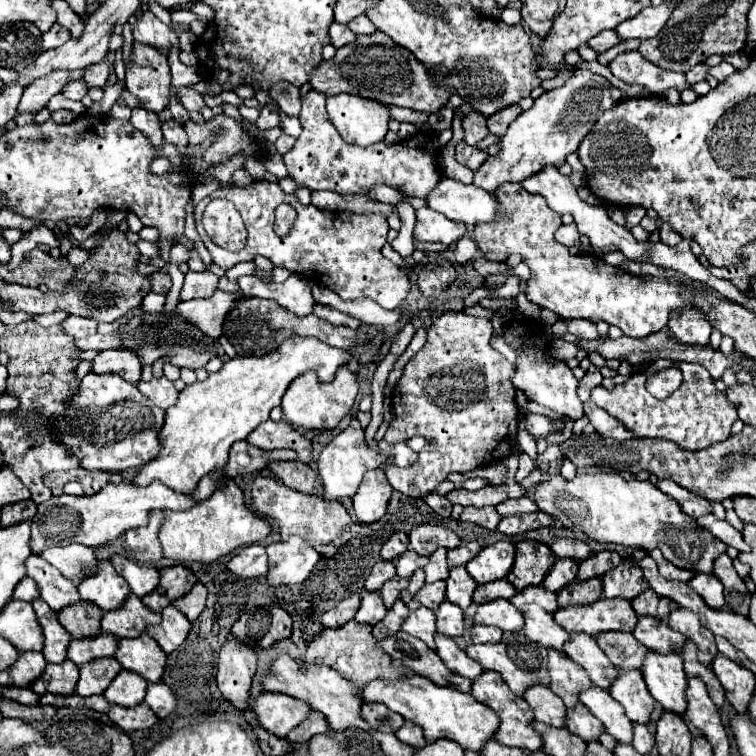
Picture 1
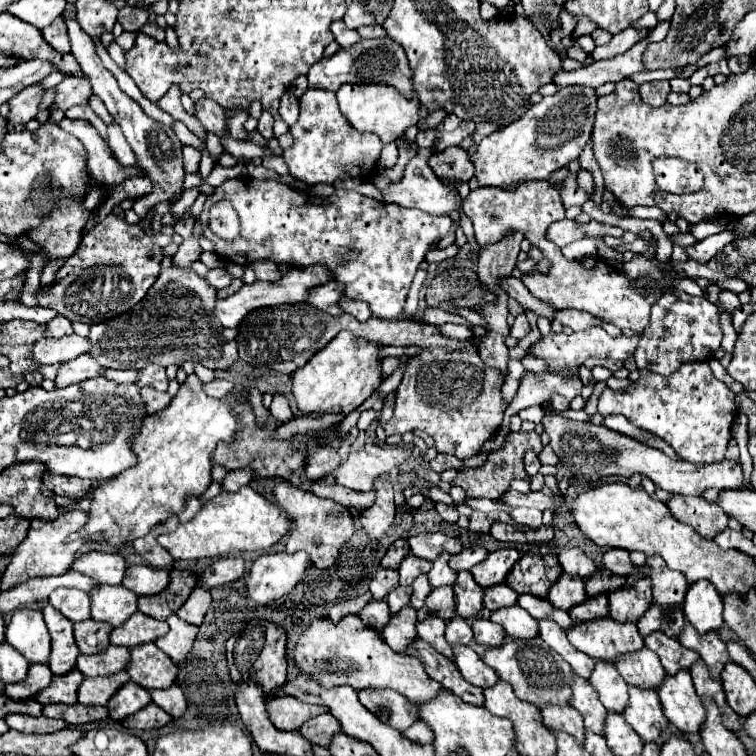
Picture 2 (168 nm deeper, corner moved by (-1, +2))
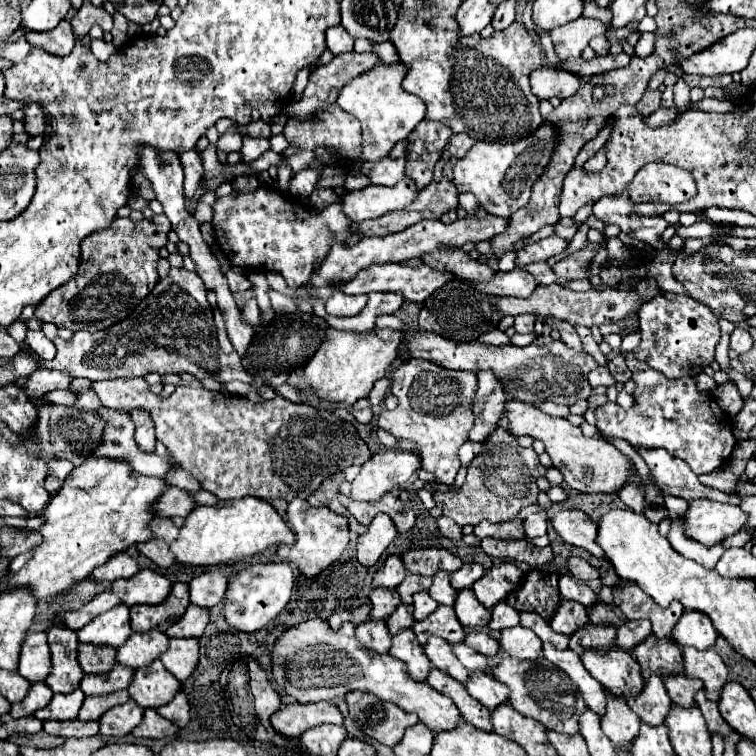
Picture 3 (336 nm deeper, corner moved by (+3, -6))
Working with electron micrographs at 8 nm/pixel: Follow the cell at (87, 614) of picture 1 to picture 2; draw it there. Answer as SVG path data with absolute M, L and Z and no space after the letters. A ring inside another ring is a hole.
M93 619L75 623L75 641L77 647L83 655L93 655L93 653L101 653L109 647L109 635L111 635L111 627L97 623Z

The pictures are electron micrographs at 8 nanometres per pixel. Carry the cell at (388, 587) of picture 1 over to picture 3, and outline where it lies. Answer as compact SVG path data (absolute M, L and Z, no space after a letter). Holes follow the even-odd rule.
M399 605L399 609L395 609L395 613L391 613L391 617L387 619L387 627L389 633L395 635L397 631L411 627L413 625L413 607L411 605Z

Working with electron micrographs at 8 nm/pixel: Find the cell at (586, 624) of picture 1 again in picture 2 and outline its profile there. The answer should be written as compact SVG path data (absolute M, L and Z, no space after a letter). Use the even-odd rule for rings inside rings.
M607 617L607 621L585 621L567 631L571 645L587 653L593 659L615 663L625 653L643 649L643 637L633 623L619 623Z

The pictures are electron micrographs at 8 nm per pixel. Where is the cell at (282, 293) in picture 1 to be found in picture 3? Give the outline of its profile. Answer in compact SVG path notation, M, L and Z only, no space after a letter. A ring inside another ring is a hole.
M335 293L331 301L327 301L325 309L333 317L351 317L357 315L367 303L367 295L347 295L347 293Z

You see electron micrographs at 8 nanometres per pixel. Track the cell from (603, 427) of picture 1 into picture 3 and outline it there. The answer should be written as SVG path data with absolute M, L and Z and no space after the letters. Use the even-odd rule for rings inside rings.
M637 449L637 453L645 459L665 495L679 495L687 501L711 499L739 505L739 499L729 497L727 493L721 493L707 485L701 485L697 475L689 469L689 465L677 457L671 457L665 449Z

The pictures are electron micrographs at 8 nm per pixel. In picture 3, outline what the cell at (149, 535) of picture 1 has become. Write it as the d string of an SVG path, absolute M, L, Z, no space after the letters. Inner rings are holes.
M163 539L147 541L147 543L139 545L137 549L139 549L139 553L141 553L141 555L145 555L147 559L151 559L157 567L167 569L167 567L171 567L171 565L175 563L173 553L169 551L169 543L167 543L167 541L163 541Z

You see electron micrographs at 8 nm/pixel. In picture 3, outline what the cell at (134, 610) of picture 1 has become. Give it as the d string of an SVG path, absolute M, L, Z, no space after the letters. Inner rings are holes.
M161 631L133 633L123 647L117 649L117 663L127 665L131 669L147 667L167 649L167 635Z

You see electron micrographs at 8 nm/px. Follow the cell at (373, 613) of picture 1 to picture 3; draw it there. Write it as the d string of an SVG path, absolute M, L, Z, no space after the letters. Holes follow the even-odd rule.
M369 619L357 627L357 639L377 653L387 653L391 647L391 633L387 633L385 621Z

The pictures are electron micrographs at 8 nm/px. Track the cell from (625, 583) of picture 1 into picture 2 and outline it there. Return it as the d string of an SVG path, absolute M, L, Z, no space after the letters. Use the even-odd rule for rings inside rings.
M643 579L643 589L641 587L625 587L617 589L615 593L609 595L609 605L611 605L611 619L617 619L619 623L637 623L639 617L651 607L651 581Z

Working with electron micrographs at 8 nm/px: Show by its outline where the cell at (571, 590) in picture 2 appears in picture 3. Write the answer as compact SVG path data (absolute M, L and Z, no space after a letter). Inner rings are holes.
M561 601L559 609L555 611L555 617L551 617L551 627L557 633L571 635L577 627L585 625L589 621L587 609L575 601Z

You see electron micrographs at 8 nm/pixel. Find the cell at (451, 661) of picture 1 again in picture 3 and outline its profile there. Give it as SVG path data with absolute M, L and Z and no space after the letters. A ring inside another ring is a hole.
M471 673L465 689L469 691L469 695L473 699L477 699L489 711L493 711L497 705L505 703L509 697L507 685L493 679L493 675L489 675L489 673Z

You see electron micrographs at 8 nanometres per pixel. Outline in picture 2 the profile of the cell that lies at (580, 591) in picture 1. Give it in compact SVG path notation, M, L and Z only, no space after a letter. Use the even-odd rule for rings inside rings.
M601 595L601 597L589 597L587 601L583 601L583 605L577 605L575 609L571 609L569 615L571 615L571 619L573 619L575 623L609 617L607 597L605 597L605 595Z

